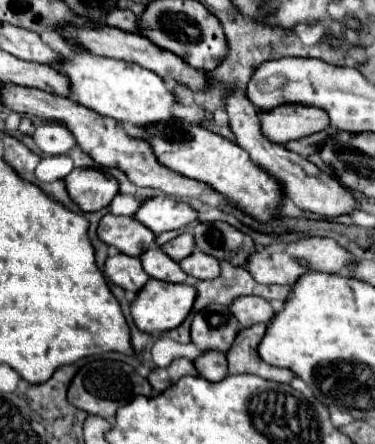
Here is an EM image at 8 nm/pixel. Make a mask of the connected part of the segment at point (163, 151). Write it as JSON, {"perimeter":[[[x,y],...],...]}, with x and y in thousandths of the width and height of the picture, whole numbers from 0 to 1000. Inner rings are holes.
{"perimeter":[[[467,266],[371,288],[371,306],[360,311],[392,320],[408,333],[413,356],[435,374],[547,414],[557,410],[573,428],[584,428],[627,464],[637,464],[648,477],[669,482],[691,500],[712,500],[733,482],[733,464],[744,459],[755,437],[749,419],[707,383],[680,374],[664,347],[627,320],[552,293],[536,279],[499,279],[493,270]]]}

